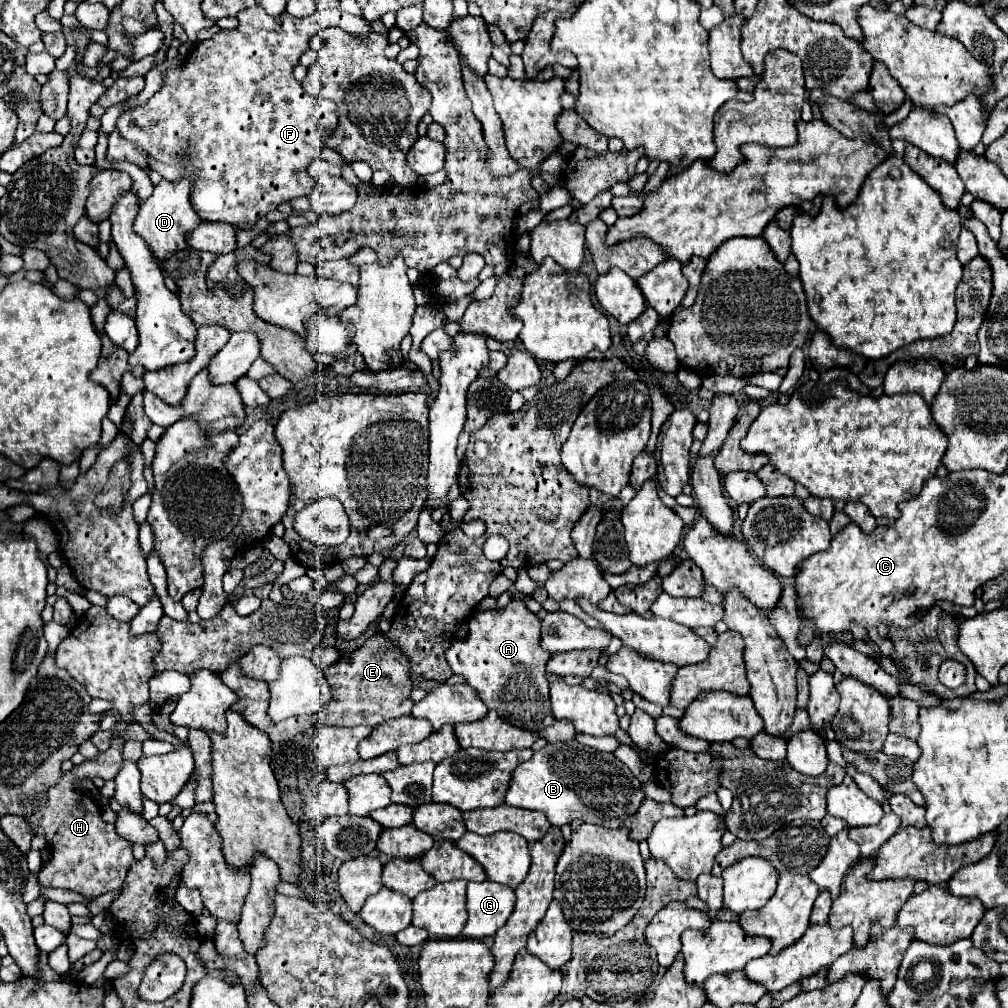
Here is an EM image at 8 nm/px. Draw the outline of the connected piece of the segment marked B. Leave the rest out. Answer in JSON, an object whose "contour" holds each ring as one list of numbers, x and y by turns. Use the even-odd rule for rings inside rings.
{"contour":[[576,741,546,745,532,759,516,767,506,803,512,807,544,811,554,827,562,827,574,819,596,823,602,827,620,827,646,799,642,781,616,759]]}

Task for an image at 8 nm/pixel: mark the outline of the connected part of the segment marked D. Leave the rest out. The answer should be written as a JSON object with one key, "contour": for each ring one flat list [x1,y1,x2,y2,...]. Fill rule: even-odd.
{"contour":[[184,173,184,177,180,177,178,181,162,179,154,187,154,193,140,205,140,211,134,219,134,231,150,245,150,249,158,261,160,261,160,257,164,259,168,253,184,249,186,233,192,231,200,223,200,217,190,203,192,185,194,185,192,173]]}

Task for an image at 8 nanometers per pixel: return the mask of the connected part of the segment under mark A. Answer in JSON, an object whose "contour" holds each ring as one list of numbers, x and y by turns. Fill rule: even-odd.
{"contour":[[510,601,504,609,496,611,476,611,468,621,468,635,464,639,454,637,450,649,446,651,446,659,452,667,452,673,466,677,466,683,476,689,478,697,490,707,500,713,508,723,540,733,548,725,552,725,554,717,550,711,548,701,548,679,544,665,550,659,550,653,540,647,540,619,536,613,528,611,522,601]]}

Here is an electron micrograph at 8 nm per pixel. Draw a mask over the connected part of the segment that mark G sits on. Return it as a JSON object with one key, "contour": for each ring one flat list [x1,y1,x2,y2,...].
{"contour":[[486,879,482,883,468,883,466,901,468,921,462,935,470,939,492,937,514,909,514,891]]}

